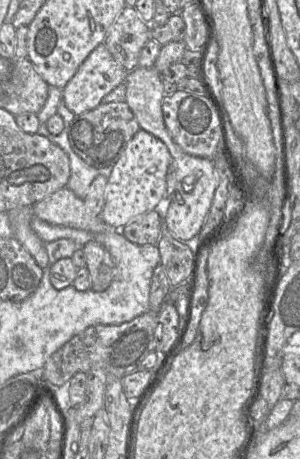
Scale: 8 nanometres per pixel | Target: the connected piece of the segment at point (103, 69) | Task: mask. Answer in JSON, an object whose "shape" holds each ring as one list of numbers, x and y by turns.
{"shape":[[100,44,63,88,63,101,75,115,91,111,117,86,125,83,127,75,128,71,115,60,105,44]]}

